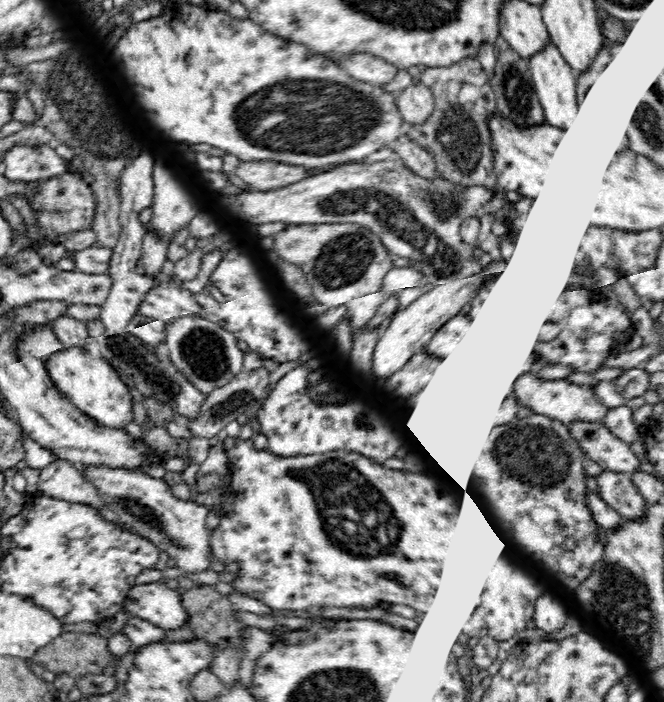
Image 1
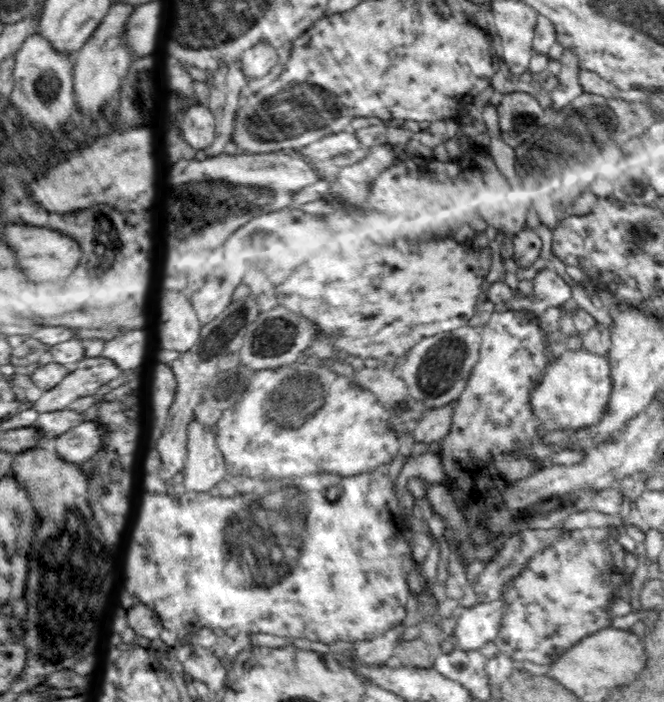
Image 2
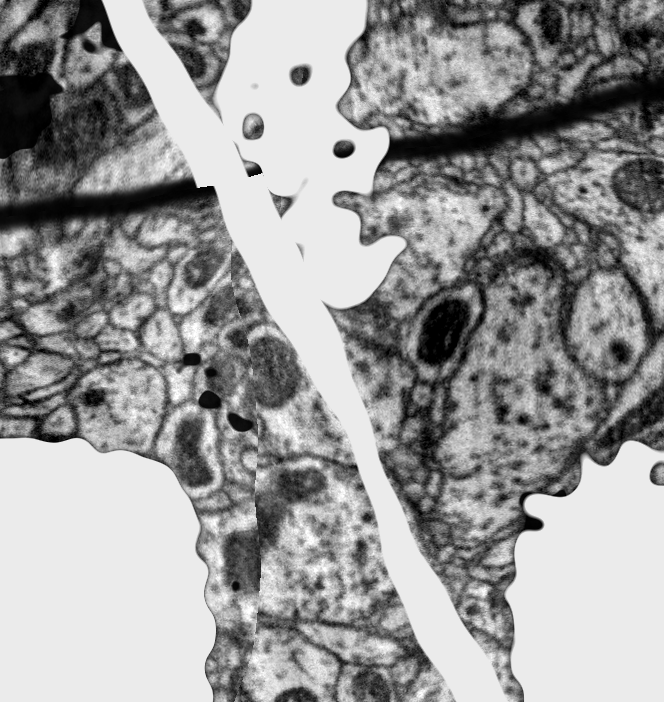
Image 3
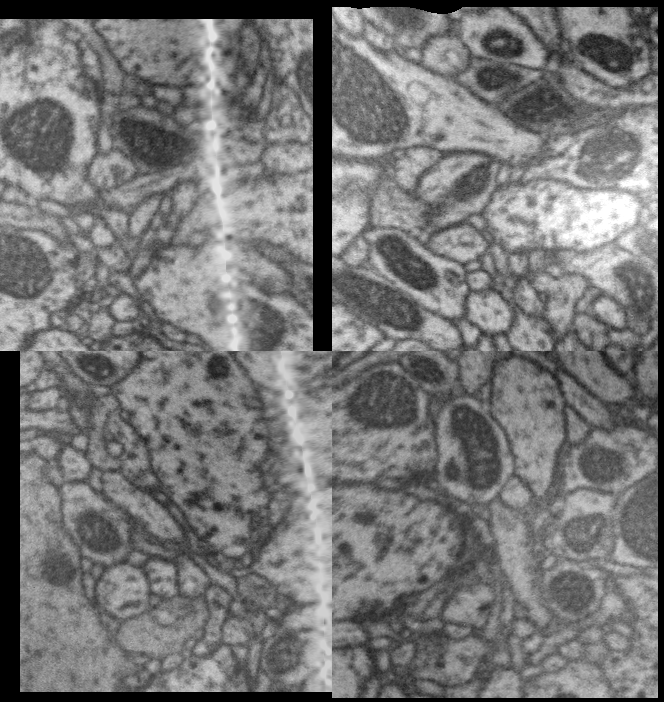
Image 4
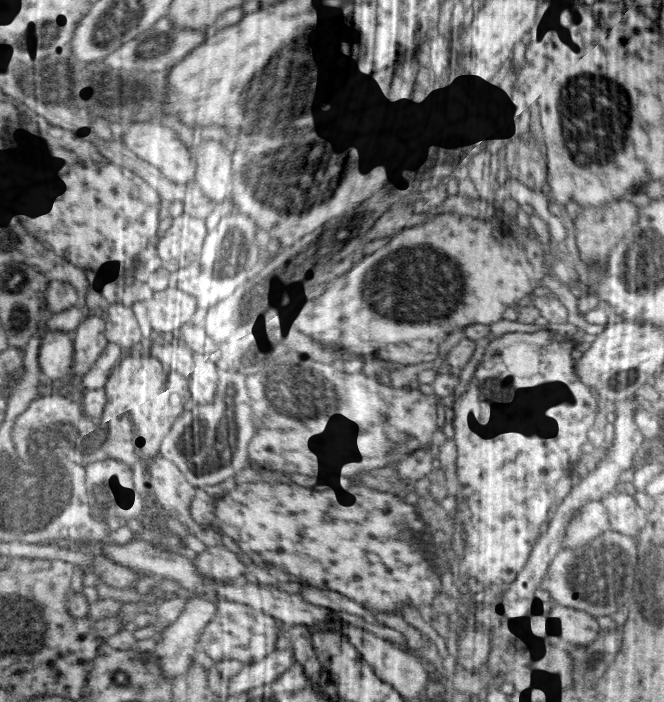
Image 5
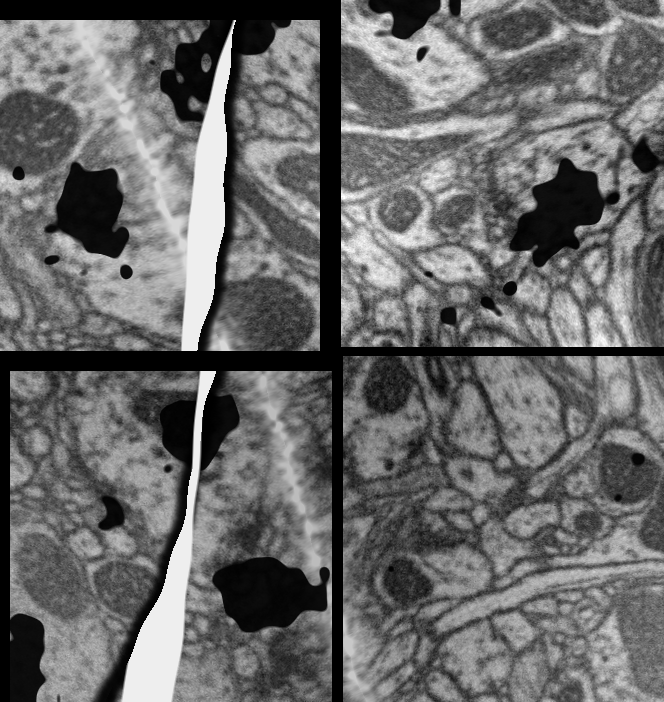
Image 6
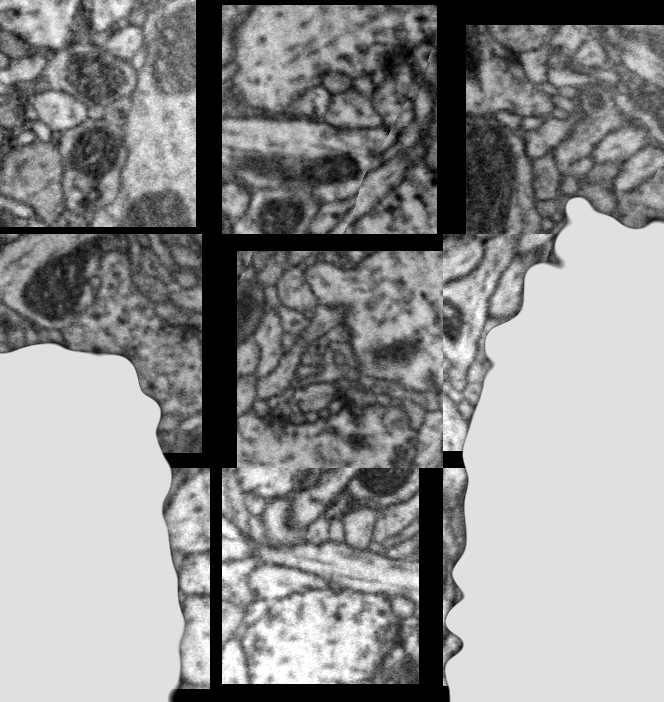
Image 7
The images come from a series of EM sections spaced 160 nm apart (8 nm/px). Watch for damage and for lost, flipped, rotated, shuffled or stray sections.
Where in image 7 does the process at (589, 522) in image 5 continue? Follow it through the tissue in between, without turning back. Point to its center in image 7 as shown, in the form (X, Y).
(116, 0)

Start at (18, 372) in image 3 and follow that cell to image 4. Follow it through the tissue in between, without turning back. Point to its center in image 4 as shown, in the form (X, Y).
(574, 354)

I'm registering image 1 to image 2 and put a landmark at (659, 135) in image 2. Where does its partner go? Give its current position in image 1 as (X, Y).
(1, 84)

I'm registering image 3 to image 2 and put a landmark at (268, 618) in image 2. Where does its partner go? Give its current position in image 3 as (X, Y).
(271, 603)

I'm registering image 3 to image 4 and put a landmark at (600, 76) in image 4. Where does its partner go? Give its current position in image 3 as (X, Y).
(55, 68)

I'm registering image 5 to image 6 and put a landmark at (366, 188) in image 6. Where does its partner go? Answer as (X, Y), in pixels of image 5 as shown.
(283, 205)

